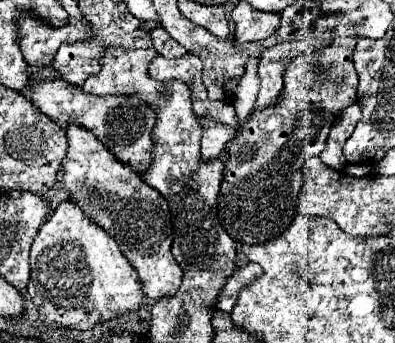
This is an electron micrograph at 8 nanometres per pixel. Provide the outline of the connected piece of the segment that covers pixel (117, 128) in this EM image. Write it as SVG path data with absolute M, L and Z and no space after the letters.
M42 80L38 86L22 90L22 94L32 100L48 118L66 130L70 124L80 124L90 130L122 164L130 166L134 172L144 174L152 162L154 142L152 130L156 126L156 112L140 96L94 96L80 86L68 86L64 80Z

